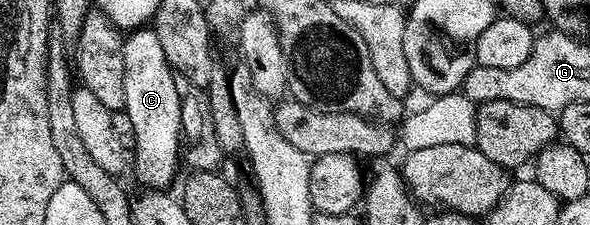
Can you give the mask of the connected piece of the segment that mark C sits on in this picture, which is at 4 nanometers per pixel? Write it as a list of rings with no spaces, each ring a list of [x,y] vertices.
[[[144,25],[132,30],[123,41],[123,56],[125,57],[125,105],[123,110],[129,113],[129,121],[133,121],[133,167],[135,175],[147,189],[167,189],[175,179],[175,170],[181,167],[181,136],[182,99],[174,85],[175,72],[167,64],[165,53],[161,49],[161,41],[157,41],[157,33],[150,26]]]

